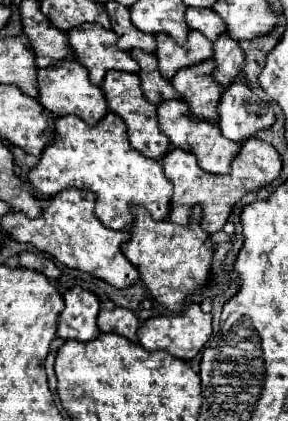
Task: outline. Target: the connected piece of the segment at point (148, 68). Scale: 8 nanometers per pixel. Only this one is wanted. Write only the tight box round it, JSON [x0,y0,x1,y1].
[131,49,181,105]

